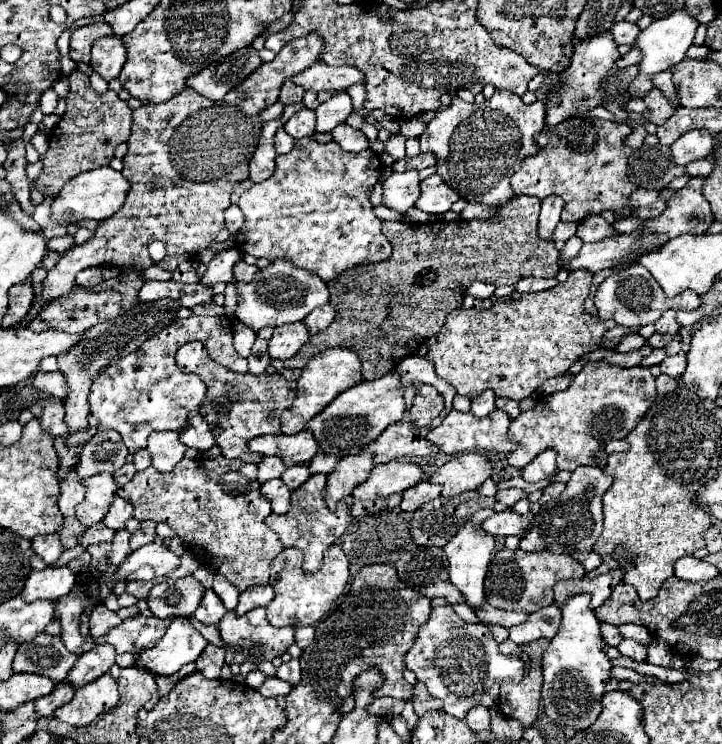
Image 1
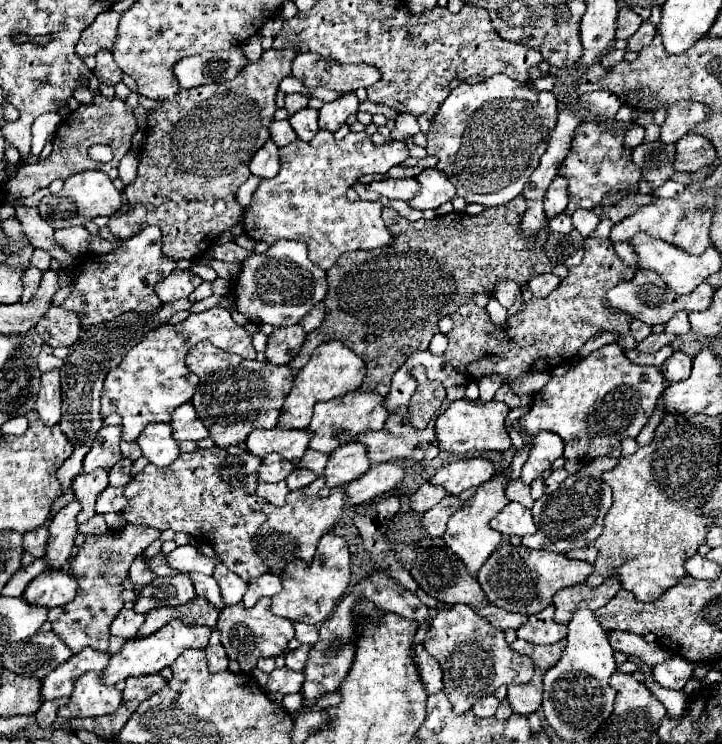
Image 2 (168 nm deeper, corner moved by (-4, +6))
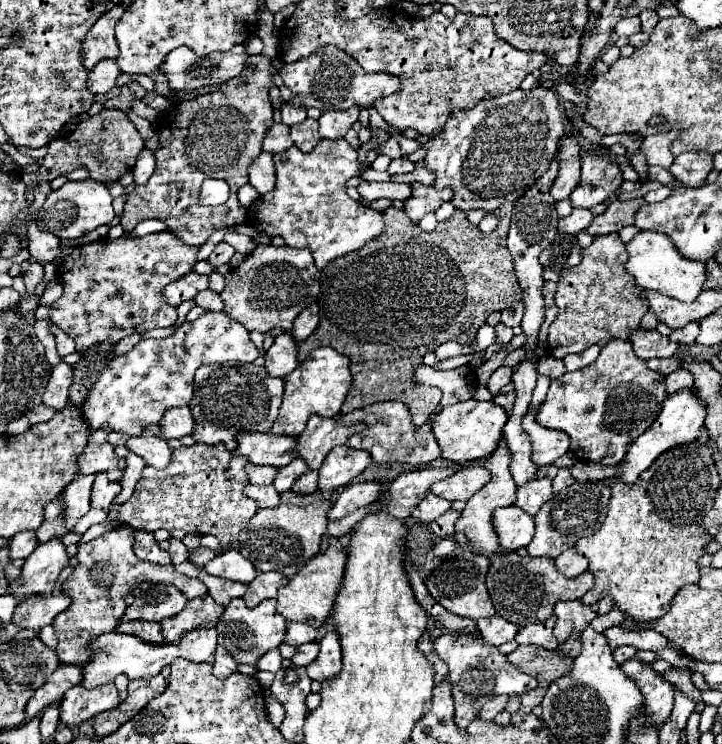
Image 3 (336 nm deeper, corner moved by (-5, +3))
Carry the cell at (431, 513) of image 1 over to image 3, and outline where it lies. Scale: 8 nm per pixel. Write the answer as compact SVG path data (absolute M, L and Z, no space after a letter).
M450 509L444 515L440 515L440 519L434 519L430 523L430 529L438 535L438 537L452 537L454 535L454 523L458 521L458 511Z

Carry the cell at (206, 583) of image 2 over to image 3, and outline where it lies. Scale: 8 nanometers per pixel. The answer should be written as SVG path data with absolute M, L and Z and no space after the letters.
M126 525L112 529L88 543L78 545L76 553L78 565L64 581L64 593L72 599L72 605L60 615L56 615L56 619L52 621L52 627L58 637L56 655L62 663L86 665L92 659L92 643L102 633L116 631L116 625L126 611L126 595L130 595L132 589L138 587L142 581L176 585L188 599L208 595L206 585L198 577L186 577L168 565L162 567L140 561L134 555L132 545L134 545L134 529Z

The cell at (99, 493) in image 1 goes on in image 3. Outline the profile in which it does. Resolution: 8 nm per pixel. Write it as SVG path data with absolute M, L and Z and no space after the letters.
M94 475L88 477L78 477L74 479L64 491L62 491L62 499L64 499L64 517L66 517L66 527L72 529L76 525L76 521L88 513L90 509L90 493L92 493L92 483L94 483Z

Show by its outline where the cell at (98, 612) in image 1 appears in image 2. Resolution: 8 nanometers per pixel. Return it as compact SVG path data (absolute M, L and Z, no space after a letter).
M121 610L119 614L117 614L117 618L113 620L113 624L111 624L111 634L113 636L121 636L121 638L135 638L137 636L137 632L139 632L139 628L143 626L143 622L145 622L145 616L143 614L137 614L137 612L133 612L133 610Z

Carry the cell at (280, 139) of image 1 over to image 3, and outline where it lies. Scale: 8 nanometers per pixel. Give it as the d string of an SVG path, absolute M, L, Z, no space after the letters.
M274 123L266 133L262 149L268 151L268 153L280 153L280 151L290 149L292 145L294 143L290 139L290 127L284 125L284 123Z

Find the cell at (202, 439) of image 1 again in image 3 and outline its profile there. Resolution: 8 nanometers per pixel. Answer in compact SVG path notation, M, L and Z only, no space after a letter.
M174 407L168 409L160 421L160 437L170 439L182 439L184 435L192 435L194 431L194 417L190 413L190 407Z

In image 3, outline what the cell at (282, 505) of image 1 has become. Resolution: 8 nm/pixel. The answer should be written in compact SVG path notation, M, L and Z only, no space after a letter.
M246 485L244 493L248 497L252 497L252 499L256 499L260 507L276 507L276 505L280 505L280 493L272 485L264 485L264 487Z

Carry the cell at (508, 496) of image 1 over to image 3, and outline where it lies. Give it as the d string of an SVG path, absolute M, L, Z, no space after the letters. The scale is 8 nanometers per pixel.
M546 477L520 485L516 493L516 505L528 515L536 515L548 499L552 499L552 481Z

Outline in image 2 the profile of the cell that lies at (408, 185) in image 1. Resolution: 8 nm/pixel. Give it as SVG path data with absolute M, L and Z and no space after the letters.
M399 178L399 180L379 180L379 182L371 182L367 184L367 190L377 192L387 196L389 200L411 200L411 196L415 196L419 192L419 184L415 178Z

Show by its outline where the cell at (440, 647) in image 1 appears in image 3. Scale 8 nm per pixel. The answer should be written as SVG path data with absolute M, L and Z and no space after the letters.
M446 631L438 639L434 639L434 649L438 657L448 665L450 669L450 683L452 683L452 695L456 701L456 725L466 727L472 719L478 717L480 707L496 697L496 695L522 695L536 687L536 679L532 675L526 675L512 667L508 663L508 657L498 651L498 647L482 641L480 637L472 633L458 633L458 631Z

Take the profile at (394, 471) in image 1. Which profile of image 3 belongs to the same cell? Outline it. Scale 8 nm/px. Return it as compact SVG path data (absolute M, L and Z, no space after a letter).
M366 481L366 483L354 483L348 485L342 495L338 497L336 505L328 511L328 519L340 519L346 513L364 507L368 503L374 503L382 495L382 483L378 481Z

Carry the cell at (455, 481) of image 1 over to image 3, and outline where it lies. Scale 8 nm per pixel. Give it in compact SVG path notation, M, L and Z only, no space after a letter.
M472 465L456 471L444 481L438 481L430 487L432 493L448 501L468 501L478 489L482 489L490 479L490 471L482 465Z

